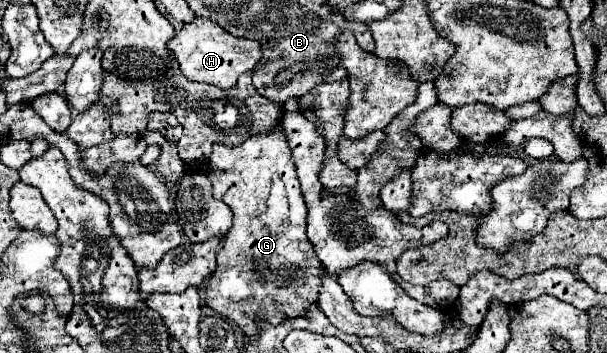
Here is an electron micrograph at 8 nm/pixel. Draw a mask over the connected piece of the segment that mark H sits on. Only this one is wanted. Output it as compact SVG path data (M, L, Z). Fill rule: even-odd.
M195 17L191 23L185 23L181 31L167 43L167 49L171 49L187 79L217 85L221 89L235 87L237 79L243 73L253 71L253 67L259 63L263 55L261 43L233 37L223 27L217 27L217 23L203 17Z

